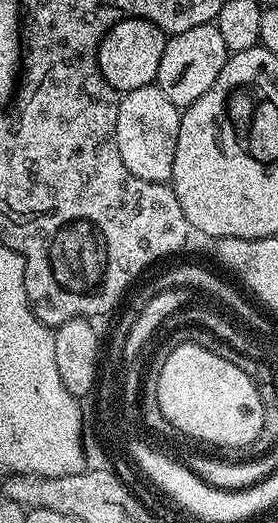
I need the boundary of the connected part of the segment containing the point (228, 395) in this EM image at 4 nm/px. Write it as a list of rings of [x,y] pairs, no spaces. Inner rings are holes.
[[[199,342],[172,347],[157,380],[157,402],[176,433],[184,432],[219,448],[243,450],[257,438],[261,397],[246,367],[238,364],[238,368],[233,361],[226,360],[226,355],[211,348],[202,348]]]

